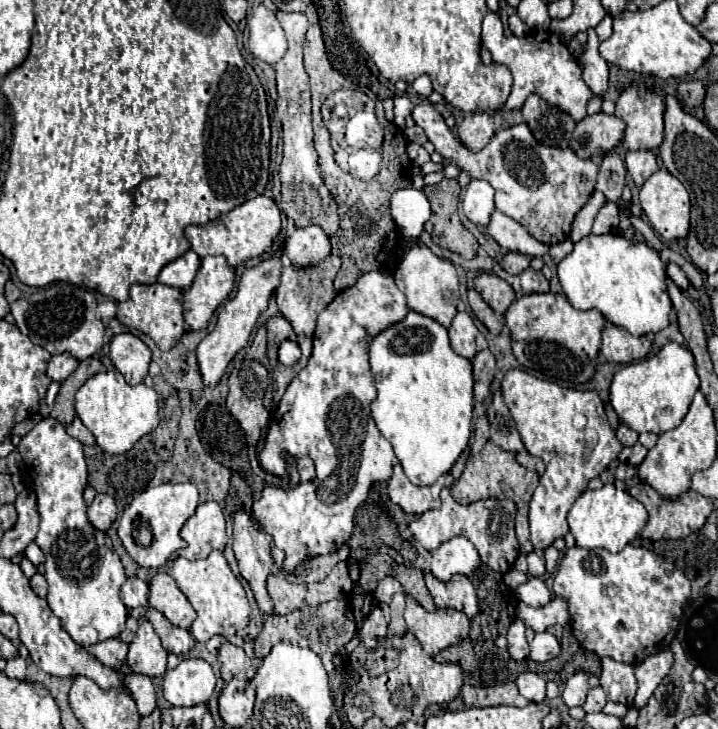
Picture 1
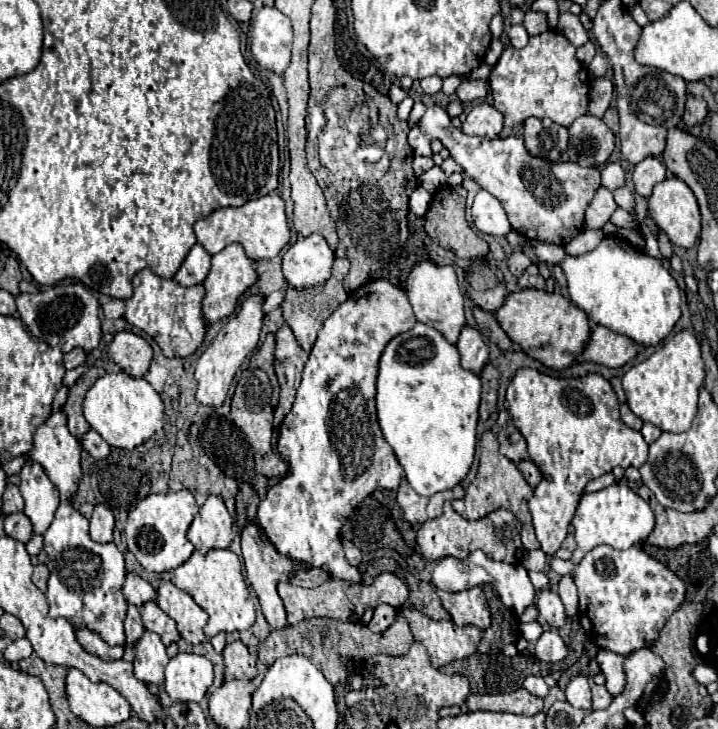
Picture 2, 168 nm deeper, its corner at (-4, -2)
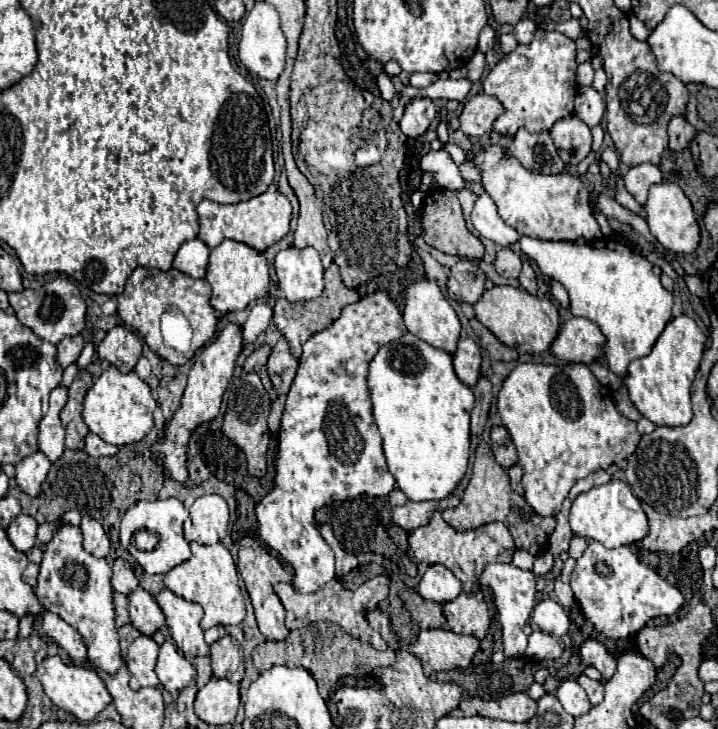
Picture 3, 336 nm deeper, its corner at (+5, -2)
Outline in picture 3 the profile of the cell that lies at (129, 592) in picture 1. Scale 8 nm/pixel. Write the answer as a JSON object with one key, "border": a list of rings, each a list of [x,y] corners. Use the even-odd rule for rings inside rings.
{"border":[[[124,559],[112,561],[112,571],[114,571],[114,575],[112,575],[114,591],[118,591],[122,595],[130,595],[138,587],[138,579],[128,561],[124,561]]]}

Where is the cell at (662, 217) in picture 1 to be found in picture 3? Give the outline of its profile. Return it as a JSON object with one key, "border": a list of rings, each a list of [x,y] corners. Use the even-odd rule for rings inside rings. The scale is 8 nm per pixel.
{"border":[[[664,181],[660,185],[652,185],[650,193],[648,193],[648,201],[644,205],[644,211],[646,211],[646,221],[648,221],[652,235],[668,251],[678,253],[678,255],[690,255],[696,251],[696,247],[700,243],[700,225],[696,221],[690,199],[686,197],[686,193],[682,191],[682,187],[678,183]]]}

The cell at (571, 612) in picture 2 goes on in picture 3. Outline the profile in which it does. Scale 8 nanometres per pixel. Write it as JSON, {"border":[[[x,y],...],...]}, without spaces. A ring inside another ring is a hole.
{"border":[[[612,479],[600,487],[594,487],[586,493],[578,495],[578,499],[572,503],[572,511],[570,511],[570,529],[584,539],[594,539],[594,541],[600,541],[604,547],[614,549],[620,545],[640,541],[648,533],[648,521],[646,521],[646,513],[644,513],[642,505],[634,497],[630,485]]]}

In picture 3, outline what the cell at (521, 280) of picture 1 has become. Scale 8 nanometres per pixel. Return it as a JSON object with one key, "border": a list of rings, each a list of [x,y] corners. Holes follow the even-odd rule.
{"border":[[[524,261],[524,267],[522,267],[522,273],[520,273],[518,279],[520,279],[520,285],[522,285],[528,293],[536,295],[538,283],[536,283],[536,273],[534,273],[534,267],[530,265],[530,261]]]}

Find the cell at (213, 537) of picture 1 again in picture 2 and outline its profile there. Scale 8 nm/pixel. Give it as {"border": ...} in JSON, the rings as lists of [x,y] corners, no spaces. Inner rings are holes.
{"border":[[[209,495],[205,505],[195,515],[187,539],[197,551],[207,555],[211,549],[227,549],[233,541],[233,519],[225,503],[217,495]]]}

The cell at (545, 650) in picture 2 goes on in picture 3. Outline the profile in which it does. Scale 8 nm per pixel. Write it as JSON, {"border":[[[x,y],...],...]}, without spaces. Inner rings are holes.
{"border":[[[534,629],[532,635],[528,637],[526,655],[536,661],[552,661],[562,655],[562,645],[556,637],[552,637],[540,629]]]}

